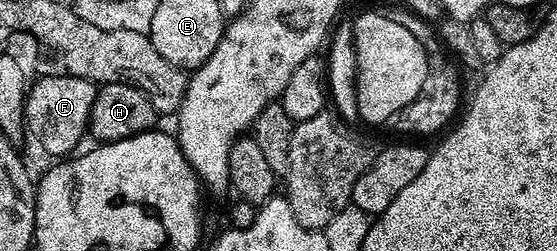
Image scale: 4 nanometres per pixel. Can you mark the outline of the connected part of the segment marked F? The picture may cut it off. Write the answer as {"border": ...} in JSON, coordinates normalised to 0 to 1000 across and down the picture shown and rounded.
{"border":[[[79,299],[50,343],[41,418],[47,518],[99,625],[120,625],[136,598],[135,582],[158,534],[163,438],[171,398],[172,335],[145,307],[122,299]]]}

